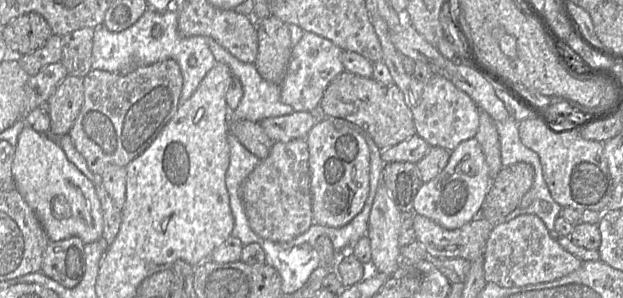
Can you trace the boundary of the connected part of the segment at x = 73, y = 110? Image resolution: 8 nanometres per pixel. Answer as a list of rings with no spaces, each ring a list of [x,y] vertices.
[[[67,75],[47,101],[50,111],[49,134],[52,137],[69,134],[80,114],[83,102],[83,78]]]

